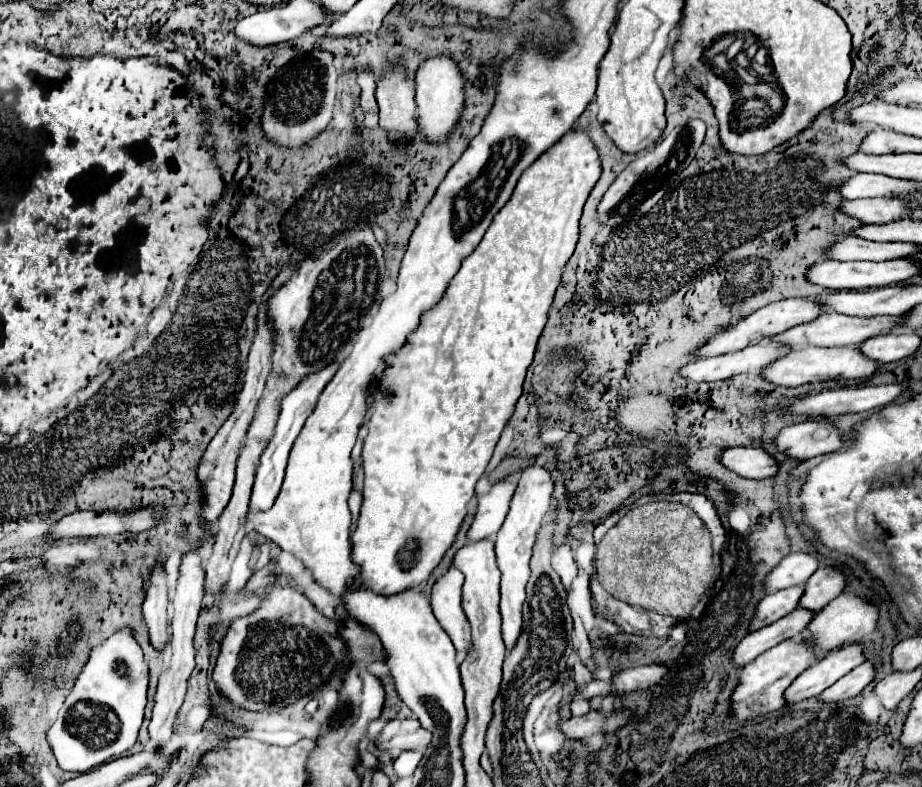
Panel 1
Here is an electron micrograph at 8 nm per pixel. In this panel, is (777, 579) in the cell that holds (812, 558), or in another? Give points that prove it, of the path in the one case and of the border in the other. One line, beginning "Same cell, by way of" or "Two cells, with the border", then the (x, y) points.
Same cell, by way of (806, 560)

